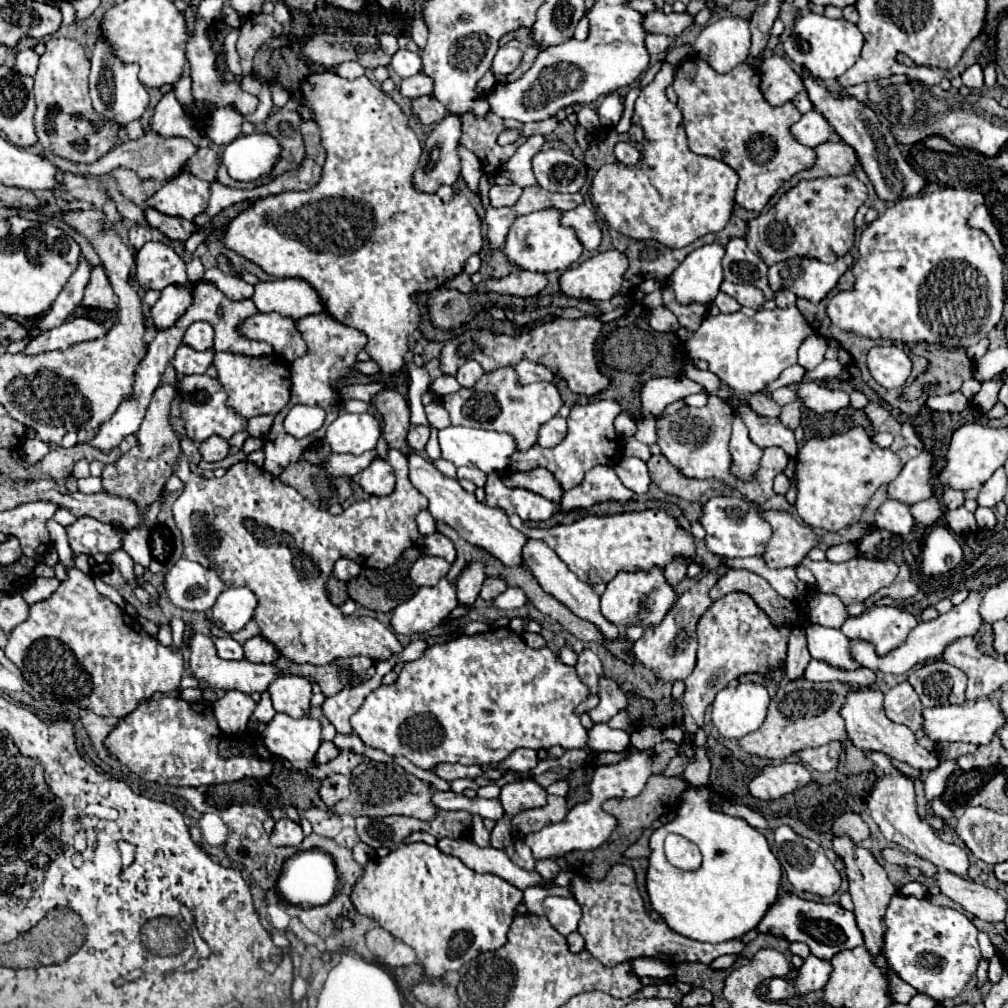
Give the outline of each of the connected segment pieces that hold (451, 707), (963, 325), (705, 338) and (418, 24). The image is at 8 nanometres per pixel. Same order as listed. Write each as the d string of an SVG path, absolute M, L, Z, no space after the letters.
M505 626L503 628L493 628L493 630L487 630L485 634L475 634L475 636L467 636L467 634L459 634L457 638L449 640L449 642L443 642L443 644L431 644L423 650L423 656L419 660L413 660L413 662L407 662L403 666L403 670L399 672L399 678L393 682L393 684L381 684L377 690L373 690L363 706L351 716L351 726L353 726L353 732L359 734L359 738L367 744L367 746L373 746L373 748L379 748L383 752L387 752L389 756L405 756L407 760L411 760L415 766L423 768L423 770L433 770L435 764L439 762L459 762L459 764L465 764L465 766L471 766L471 764L479 764L479 766L491 766L503 758L507 758L515 748L533 748L533 750L539 750L539 748L551 748L551 746L563 746L565 750L571 750L571 748L587 748L587 730L581 726L579 722L579 714L575 714L575 708L589 696L589 688L585 686L585 682L579 678L577 670L573 666L567 666L559 660L559 656L549 650L547 646L545 648L529 648L525 644L525 640L513 632L511 628L507 630Z
M944 186L889 206L883 216L861 232L861 240L857 244L859 258L851 268L855 288L853 292L837 292L831 298L827 306L831 322L841 330L849 330L865 338L887 338L907 344L929 342L969 348L985 338L1003 314L1005 264L991 238L983 230L971 228L967 222L971 210L979 204L983 204L983 196L979 192Z
M787 306L759 310L753 318L747 318L741 312L707 316L699 330L685 342L685 348L693 360L707 360L709 370L735 392L755 394L777 380L785 368L797 364L797 350L811 334L813 330L801 310L797 306Z
M415 18L413 20L413 30L411 30L411 38L413 42L419 46L419 50L425 48L425 42L427 42L427 36L429 36L429 28L425 24L423 18Z

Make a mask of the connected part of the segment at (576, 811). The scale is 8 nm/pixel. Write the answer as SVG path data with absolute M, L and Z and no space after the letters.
M599 764L595 768L589 790L591 790L591 798L585 804L573 806L561 824L549 824L547 828L525 836L525 842L531 848L535 860L539 860L539 858L557 858L557 856L563 856L571 850L595 850L611 836L611 832L617 826L617 820L601 808L601 804L607 798L611 798L611 764Z

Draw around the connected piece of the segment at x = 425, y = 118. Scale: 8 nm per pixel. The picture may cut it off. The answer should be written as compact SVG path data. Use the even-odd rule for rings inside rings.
M419 96L413 100L413 114L421 124L437 124L451 112L433 96Z

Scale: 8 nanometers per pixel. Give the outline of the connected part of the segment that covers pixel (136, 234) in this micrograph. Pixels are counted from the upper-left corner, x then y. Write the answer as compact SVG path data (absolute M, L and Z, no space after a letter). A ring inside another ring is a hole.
M133 224L129 228L129 242L131 246L135 246L137 250L143 248L145 242L151 240L151 228L149 226L139 226L139 224Z

